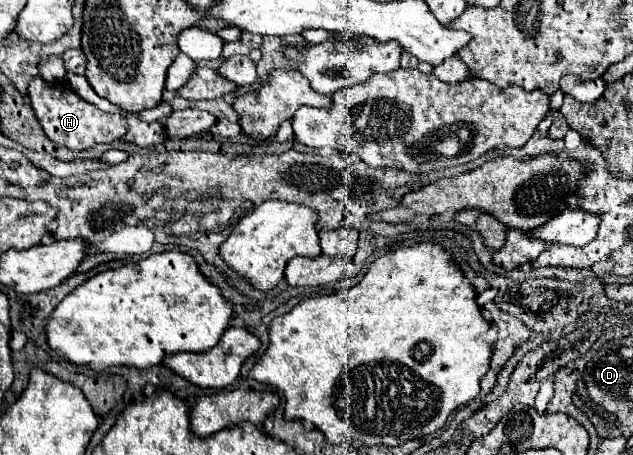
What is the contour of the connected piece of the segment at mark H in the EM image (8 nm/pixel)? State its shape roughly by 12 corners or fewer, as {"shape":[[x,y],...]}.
{"shape":[[67,80],[29,82],[49,140],[71,150],[119,140],[123,114],[101,112]]}

